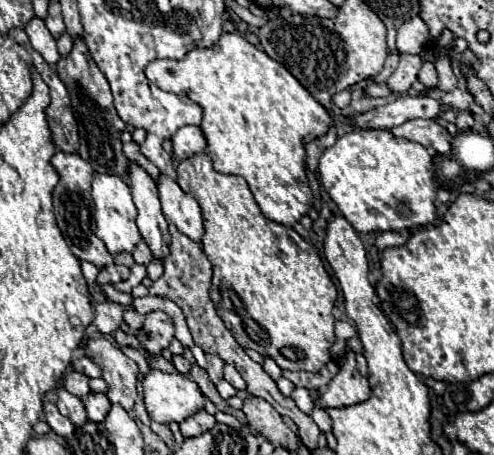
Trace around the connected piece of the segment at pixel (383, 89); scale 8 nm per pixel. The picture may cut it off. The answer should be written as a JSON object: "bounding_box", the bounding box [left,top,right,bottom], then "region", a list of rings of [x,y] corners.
{"bounding_box":[365,83,393,97],"region":[[[371,83],[369,87],[365,87],[365,93],[371,97],[389,97],[393,95],[393,91],[389,89],[387,83]]]}

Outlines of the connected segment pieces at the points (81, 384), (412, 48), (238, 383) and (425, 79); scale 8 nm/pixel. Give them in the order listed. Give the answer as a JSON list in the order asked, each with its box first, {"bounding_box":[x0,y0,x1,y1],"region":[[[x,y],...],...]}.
[{"bounding_box":[65,369,91,399],"region":[[[71,369],[71,371],[65,375],[65,389],[67,389],[69,393],[85,399],[85,397],[89,395],[89,391],[91,391],[91,389],[89,389],[89,377],[83,375],[83,373],[79,373],[79,371],[75,371],[75,369]]]},{"bounding_box":[397,17,429,53],"region":[[[413,17],[403,23],[397,31],[397,49],[399,53],[421,53],[429,41],[429,29],[421,17]]]},{"bounding_box":[223,365,245,389],"region":[[[233,365],[223,367],[223,379],[229,381],[235,389],[245,389],[245,381],[243,381],[243,377],[239,375],[239,371]]]},{"bounding_box":[419,61,439,91],"region":[[[425,61],[421,71],[419,71],[419,81],[425,85],[427,91],[433,91],[437,89],[439,81],[437,81],[437,75],[435,75],[435,67],[433,67],[433,61]]]}]

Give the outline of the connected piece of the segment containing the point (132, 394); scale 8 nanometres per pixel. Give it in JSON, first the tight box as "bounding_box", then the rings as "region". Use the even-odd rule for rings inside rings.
{"bounding_box":[85,337,137,411],"region":[[[107,337],[89,339],[85,355],[101,367],[103,379],[109,383],[109,401],[119,403],[131,411],[137,399],[137,365]]]}

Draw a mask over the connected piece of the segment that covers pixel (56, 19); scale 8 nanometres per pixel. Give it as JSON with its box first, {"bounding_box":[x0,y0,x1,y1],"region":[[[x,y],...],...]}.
{"bounding_box":[45,3,65,39],"region":[[[49,3],[49,15],[45,19],[45,25],[55,39],[65,31],[65,23],[61,17],[61,5],[59,3]]]}

